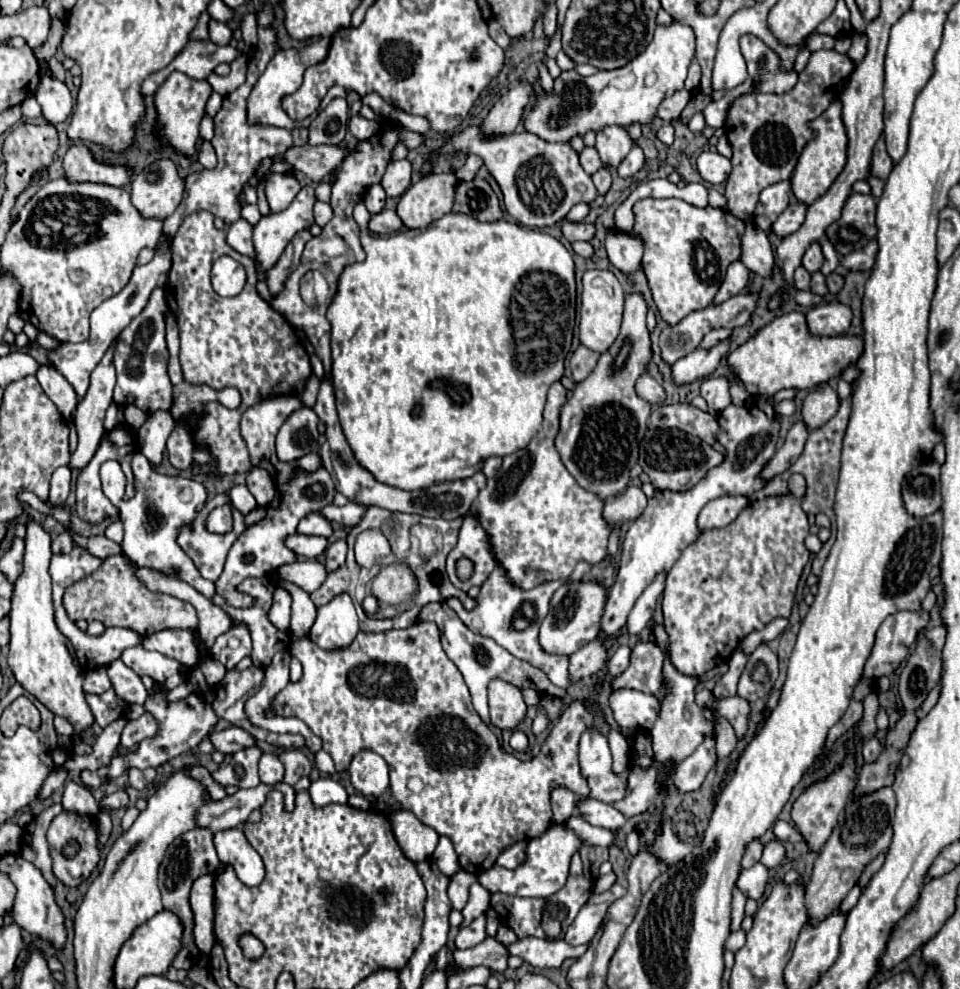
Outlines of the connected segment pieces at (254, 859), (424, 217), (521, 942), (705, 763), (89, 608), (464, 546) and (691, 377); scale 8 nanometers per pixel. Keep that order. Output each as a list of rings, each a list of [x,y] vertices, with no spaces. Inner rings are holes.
[[[240,827],[218,831],[214,835],[214,843],[216,843],[220,861],[224,865],[232,865],[240,879],[246,879],[246,877],[260,879],[264,875],[264,865],[262,865],[260,855],[248,843]]]
[[[454,173],[426,175],[398,199],[396,211],[408,229],[426,229],[432,221],[452,211],[454,189],[458,179]]]
[[[524,937],[518,939],[514,945],[508,945],[508,955],[518,955],[532,967],[560,967],[566,957],[580,957],[584,955],[588,945],[572,947],[566,945],[560,937],[558,939],[538,939],[538,937]]]
[[[706,737],[706,741],[702,741],[702,745],[686,761],[682,761],[682,765],[676,767],[672,781],[682,793],[696,791],[704,783],[706,775],[714,765],[716,765],[714,737]]]
[[[124,555],[106,557],[100,569],[96,569],[86,581],[74,583],[64,593],[64,607],[70,621],[100,621],[104,627],[126,627],[146,637],[162,629],[196,629],[198,617],[190,603],[176,597],[148,591],[134,575],[134,567]]]
[[[466,515],[464,525],[460,529],[458,545],[450,551],[448,561],[446,561],[450,581],[458,589],[468,591],[474,585],[482,585],[494,567],[496,567],[496,561],[494,561],[494,555],[490,553],[490,545],[486,545],[486,533],[482,533],[482,529],[478,529],[478,521],[474,521],[474,517]],[[458,559],[470,559],[474,565],[468,581],[460,581],[456,575]]]
[[[722,341],[712,349],[696,349],[694,353],[678,359],[672,365],[672,381],[676,385],[690,385],[712,375],[720,359],[726,355],[726,349],[730,349],[730,341]]]

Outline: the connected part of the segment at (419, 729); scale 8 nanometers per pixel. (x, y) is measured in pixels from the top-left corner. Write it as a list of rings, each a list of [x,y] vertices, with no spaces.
[[[416,623],[408,629],[386,633],[360,631],[350,647],[338,651],[320,649],[308,637],[302,637],[292,641],[290,651],[302,663],[304,675],[298,683],[288,683],[274,697],[274,711],[302,719],[322,739],[322,749],[330,753],[338,773],[346,771],[352,757],[364,749],[384,757],[390,769],[390,791],[400,809],[412,811],[438,835],[446,835],[454,845],[460,867],[468,873],[478,875],[476,871],[490,869],[504,849],[516,841],[534,839],[552,825],[550,789],[554,785],[566,785],[576,795],[586,797],[586,781],[582,781],[578,769],[578,737],[586,725],[598,725],[602,733],[608,733],[598,707],[572,703],[554,721],[538,757],[532,761],[516,759],[502,751],[488,727],[478,727],[484,721],[474,713],[462,673],[446,657],[436,625]]]

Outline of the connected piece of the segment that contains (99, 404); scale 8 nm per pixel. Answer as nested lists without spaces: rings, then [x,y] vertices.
[[[114,341],[110,345],[110,349],[104,353],[102,361],[96,365],[96,369],[92,371],[92,377],[90,377],[90,387],[84,395],[84,399],[78,403],[78,409],[76,409],[76,431],[78,431],[78,447],[76,451],[72,453],[72,459],[70,459],[70,467],[72,469],[82,469],[88,465],[90,457],[96,453],[98,449],[98,443],[104,435],[104,415],[106,415],[106,409],[108,405],[112,403],[112,389],[114,389],[114,383],[116,383],[116,375],[114,375],[114,365],[112,365],[112,355],[114,355],[114,347],[116,347],[118,341]]]

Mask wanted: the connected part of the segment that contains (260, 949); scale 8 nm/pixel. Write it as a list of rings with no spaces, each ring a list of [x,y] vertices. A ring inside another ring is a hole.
[[[252,933],[240,935],[240,937],[238,937],[238,945],[240,945],[244,957],[250,959],[250,961],[256,961],[256,959],[260,959],[260,957],[264,955],[264,945],[262,945],[262,941],[260,941],[258,937],[254,937]]]

